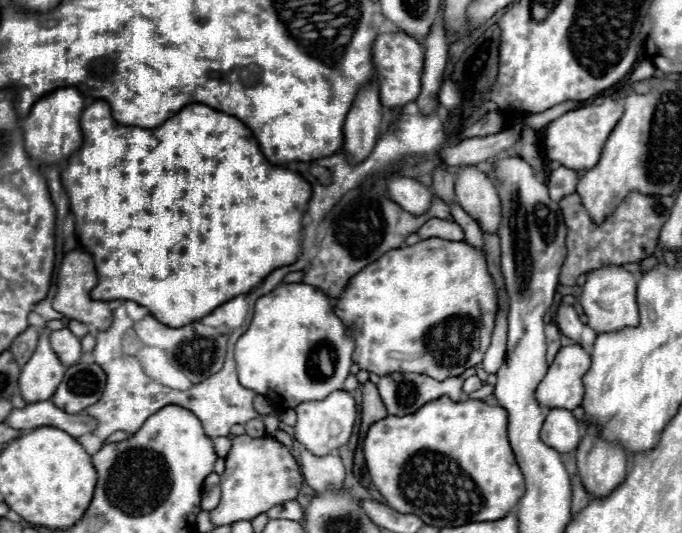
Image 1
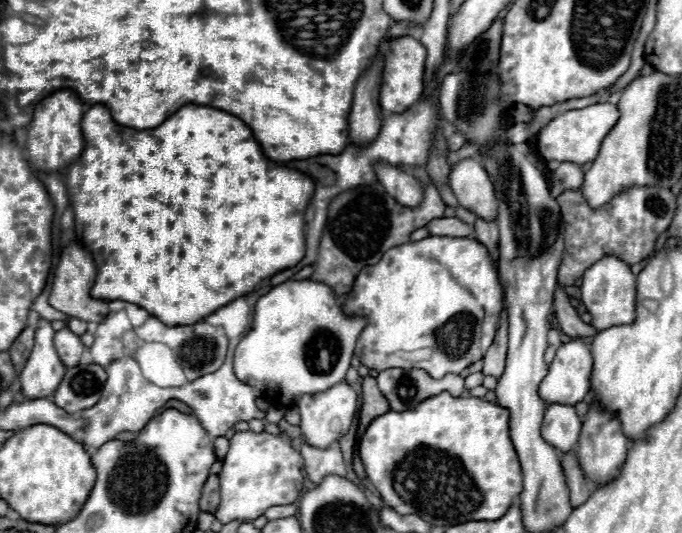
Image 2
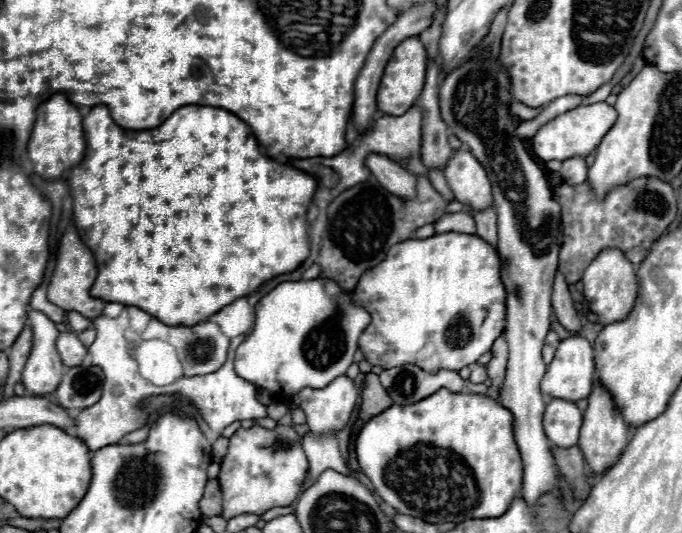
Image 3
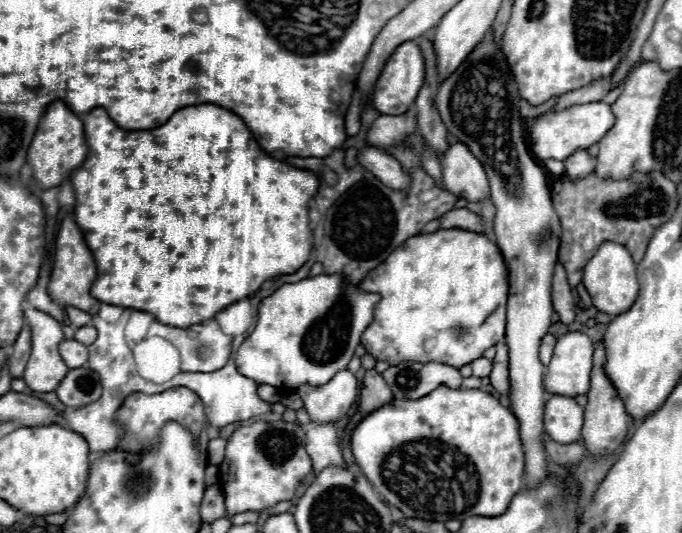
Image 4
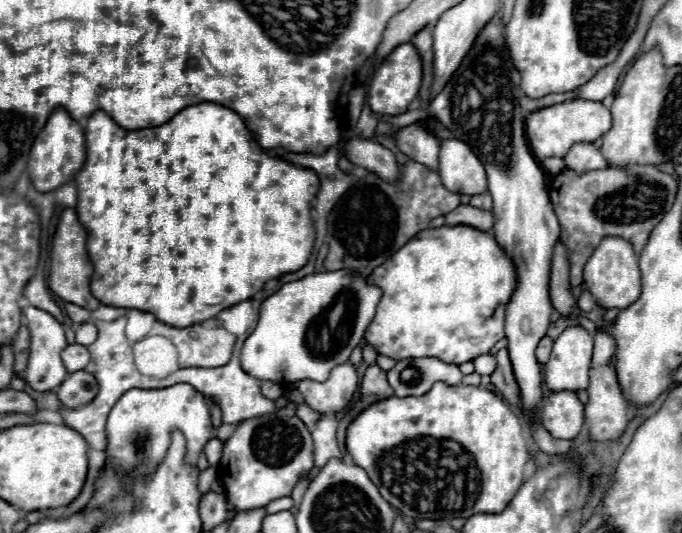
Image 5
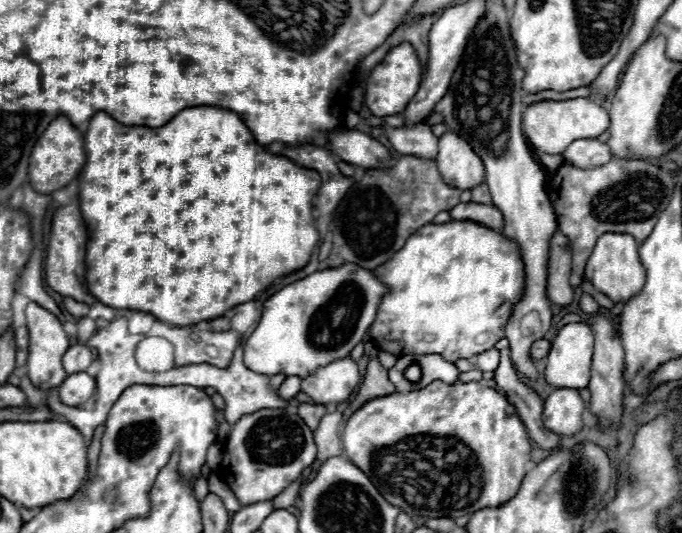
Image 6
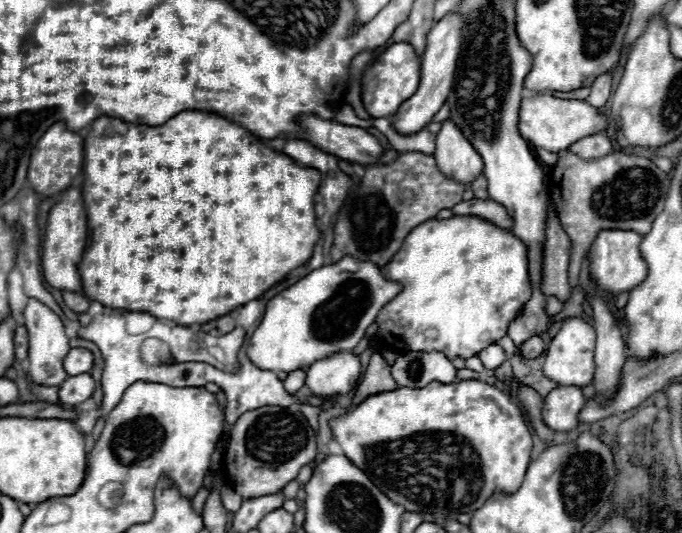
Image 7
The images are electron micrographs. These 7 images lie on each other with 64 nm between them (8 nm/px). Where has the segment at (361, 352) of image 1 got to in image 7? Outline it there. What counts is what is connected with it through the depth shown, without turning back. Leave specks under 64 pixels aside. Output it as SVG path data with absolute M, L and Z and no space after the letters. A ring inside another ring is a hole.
M478 216L428 220L416 226L404 240L402 250L382 270L384 278L402 284L402 292L388 302L376 316L378 336L392 350L398 350L398 340L416 352L438 350L452 358L472 358L486 346L506 336L510 322L520 314L522 306L532 296L528 276L526 244L508 230L494 226Z

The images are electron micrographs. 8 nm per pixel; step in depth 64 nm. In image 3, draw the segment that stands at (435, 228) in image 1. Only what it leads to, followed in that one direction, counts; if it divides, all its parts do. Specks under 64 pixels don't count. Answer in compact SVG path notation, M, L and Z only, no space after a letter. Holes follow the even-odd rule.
M454 212L454 214L444 214L440 220L434 222L436 234L442 232L464 232L464 234L476 234L476 222L472 214L468 212Z

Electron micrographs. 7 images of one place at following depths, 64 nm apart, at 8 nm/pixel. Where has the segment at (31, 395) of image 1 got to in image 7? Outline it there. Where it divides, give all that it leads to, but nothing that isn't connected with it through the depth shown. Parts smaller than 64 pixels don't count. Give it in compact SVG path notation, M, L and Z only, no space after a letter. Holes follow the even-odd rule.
M30 298L24 310L24 326L30 336L30 350L28 350L28 374L36 384L42 386L60 386L68 374L62 368L62 360L68 354L68 336L64 332L64 324L58 314L54 314L46 304L38 302L36 298Z

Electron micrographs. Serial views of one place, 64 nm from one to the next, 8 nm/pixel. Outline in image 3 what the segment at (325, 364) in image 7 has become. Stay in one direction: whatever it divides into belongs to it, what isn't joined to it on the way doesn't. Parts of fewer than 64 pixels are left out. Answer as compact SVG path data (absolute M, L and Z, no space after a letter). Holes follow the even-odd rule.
M338 376L326 388L300 390L298 398L300 408L306 412L306 424L310 430L314 434L326 434L344 428L356 406L358 390L354 380L348 376Z

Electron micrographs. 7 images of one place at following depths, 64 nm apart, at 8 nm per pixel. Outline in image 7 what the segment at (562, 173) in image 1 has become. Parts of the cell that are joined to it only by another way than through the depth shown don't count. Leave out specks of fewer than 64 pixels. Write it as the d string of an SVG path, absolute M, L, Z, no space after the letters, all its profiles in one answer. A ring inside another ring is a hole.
M600 130L596 134L584 136L582 140L574 142L568 150L574 150L574 154L578 154L580 158L600 158L602 154L610 154L612 142L608 140L606 130Z

